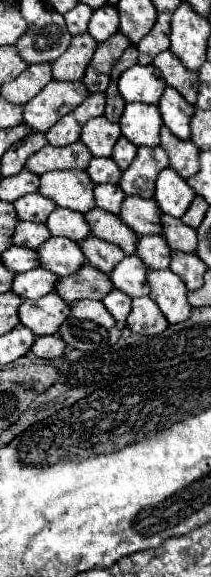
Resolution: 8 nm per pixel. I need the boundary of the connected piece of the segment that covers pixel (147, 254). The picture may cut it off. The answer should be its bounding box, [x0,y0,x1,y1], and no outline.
[135,235,171,269]

